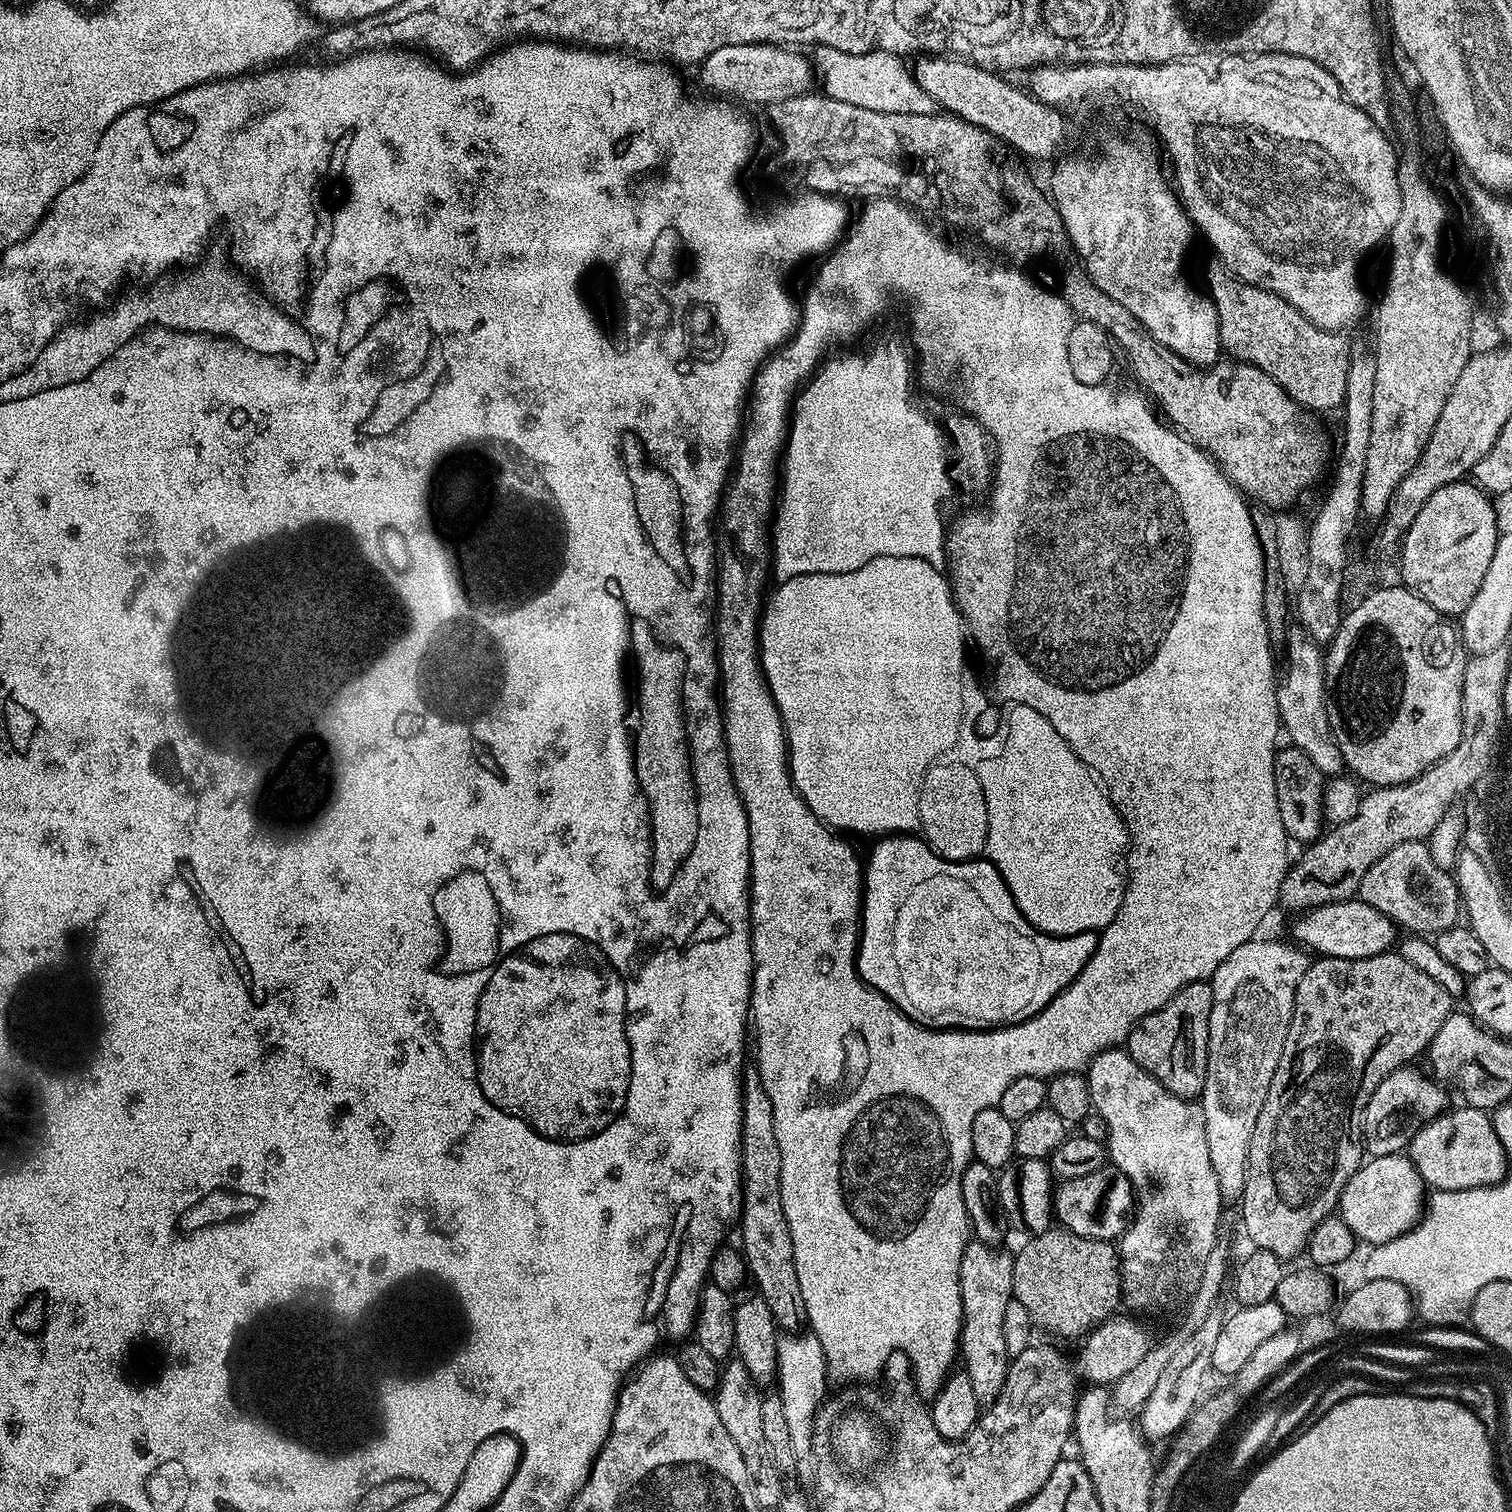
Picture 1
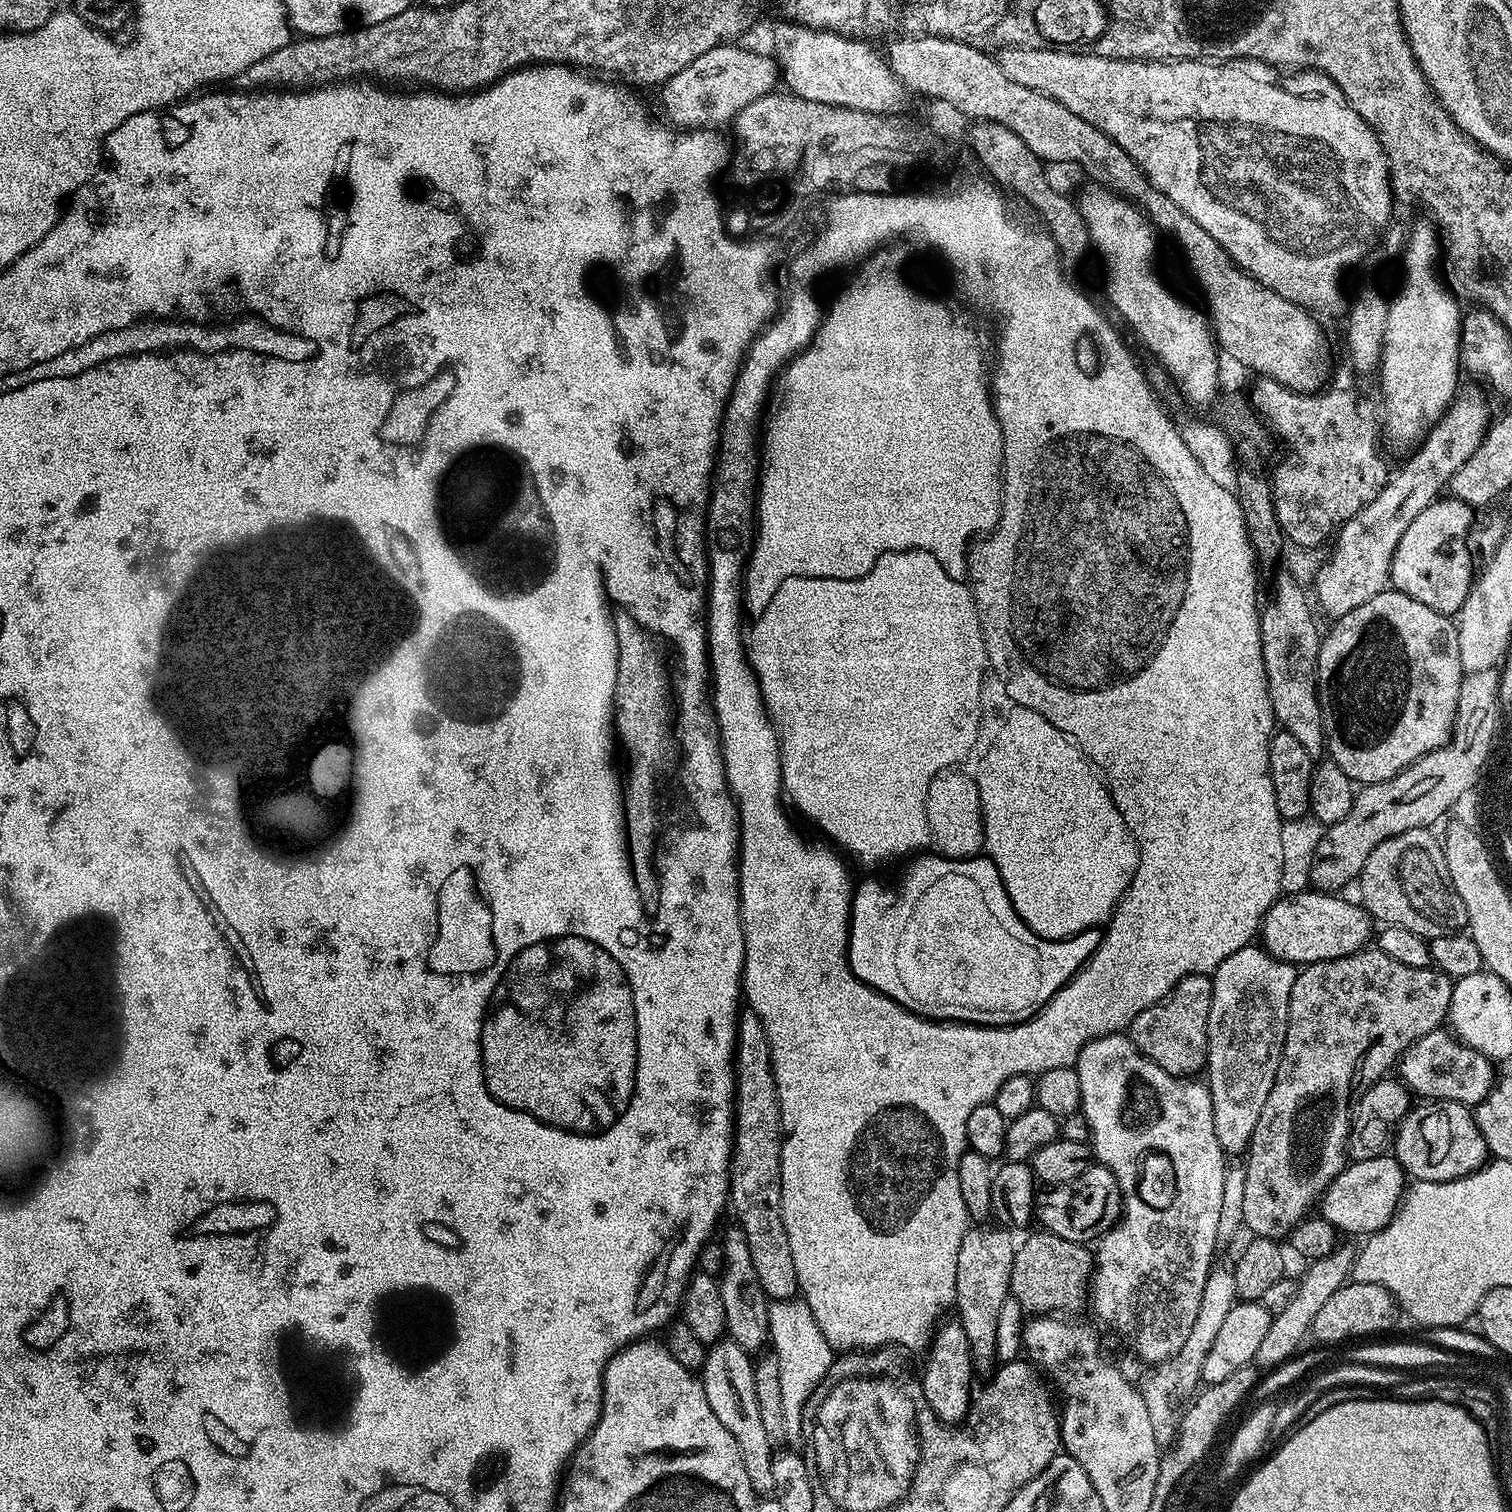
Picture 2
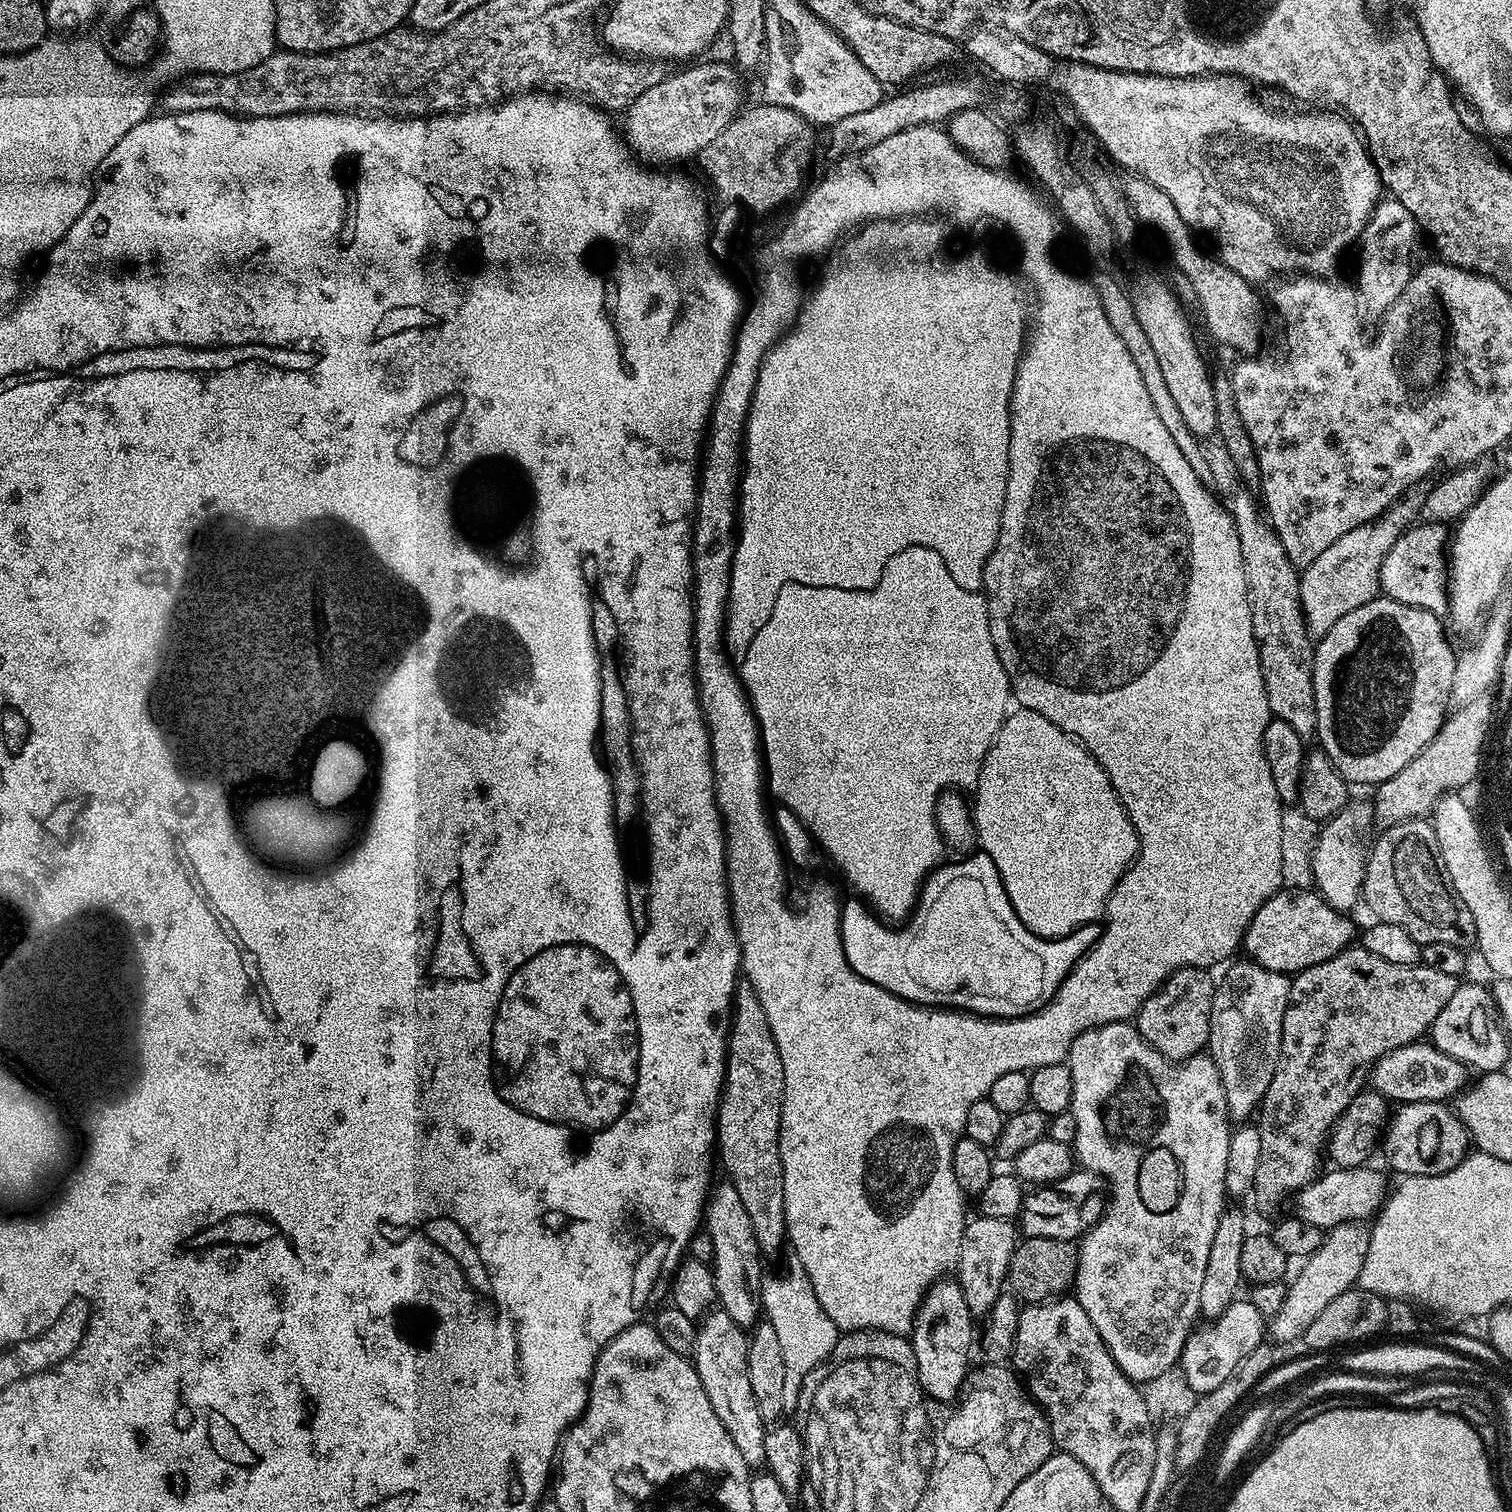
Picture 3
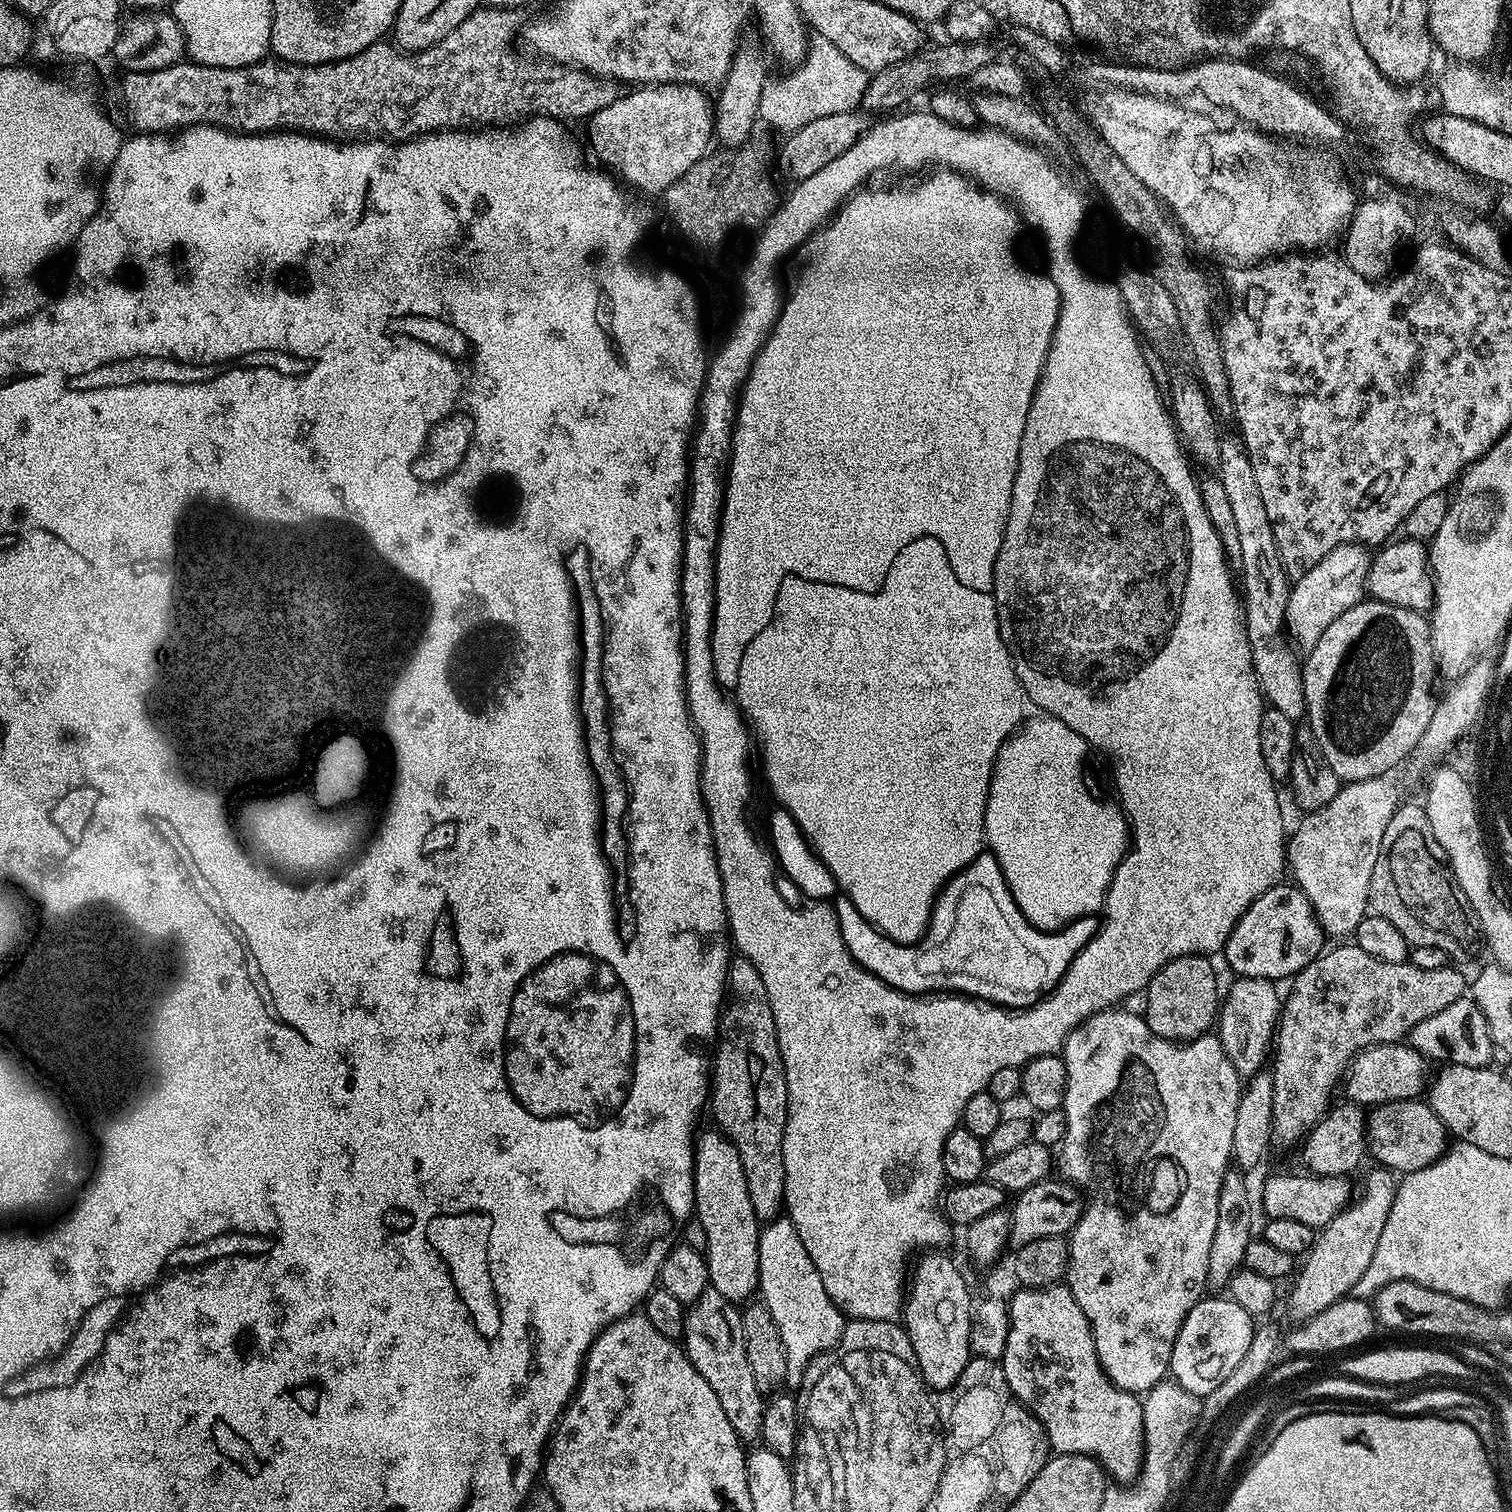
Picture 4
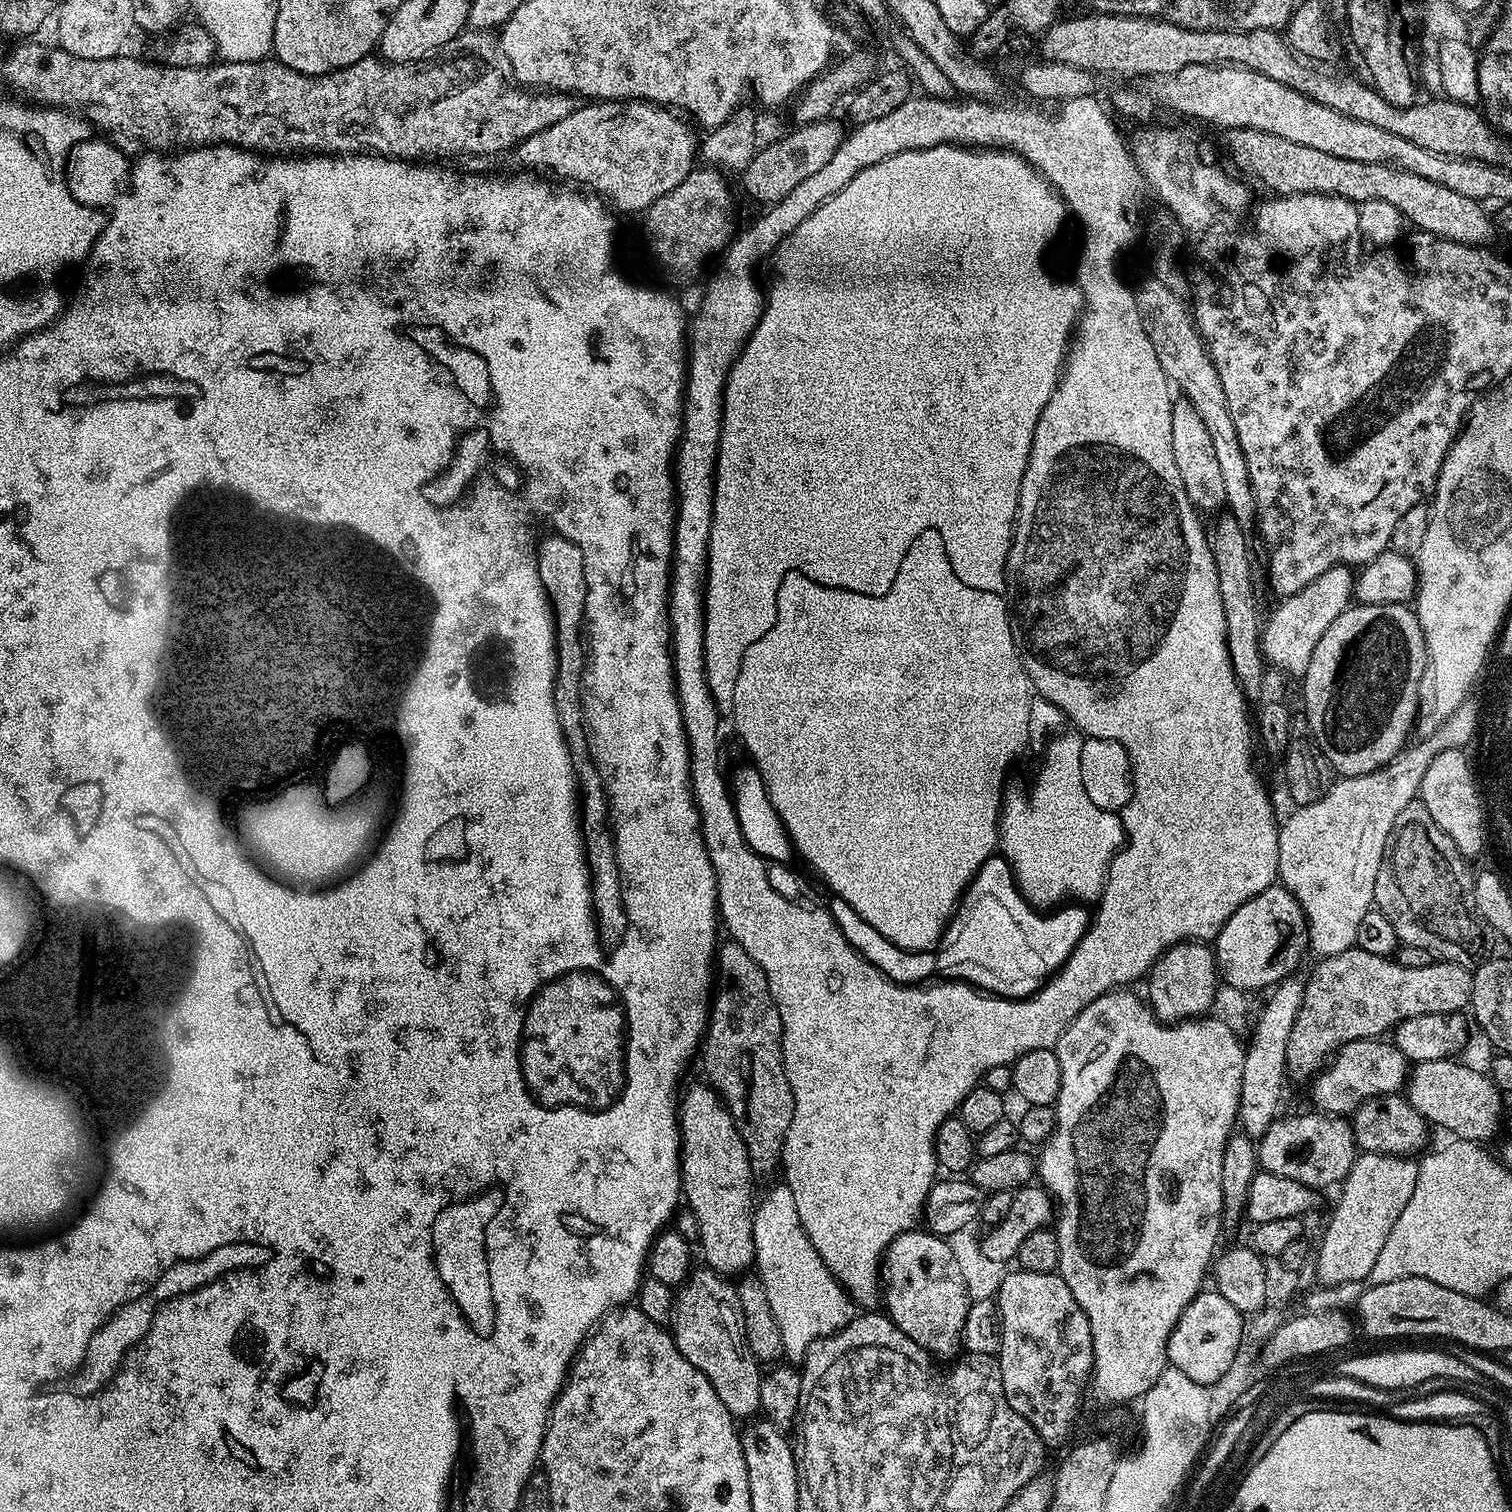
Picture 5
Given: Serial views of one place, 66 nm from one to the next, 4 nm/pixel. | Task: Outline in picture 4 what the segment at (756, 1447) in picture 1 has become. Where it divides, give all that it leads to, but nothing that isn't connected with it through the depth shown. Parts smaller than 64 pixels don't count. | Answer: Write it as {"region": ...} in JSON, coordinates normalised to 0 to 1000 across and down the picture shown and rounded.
{"region":[[[469,851],[454,866],[451,891],[455,895],[456,901],[462,906],[462,909],[464,909],[467,914],[470,914],[470,919],[475,922],[475,927],[478,927],[478,933],[490,953],[502,953],[507,923],[501,919],[501,914],[499,914],[499,909],[496,906],[496,898],[493,898],[492,872],[490,866],[478,858],[475,853]]]}

